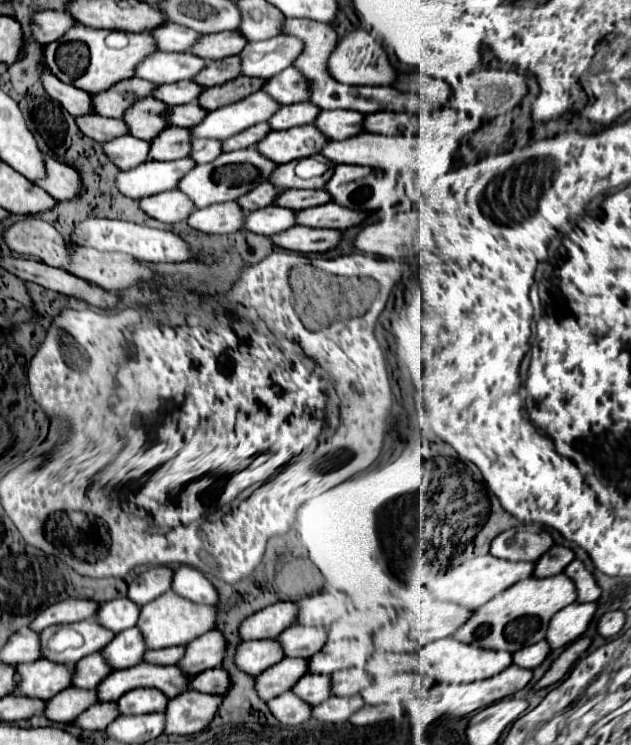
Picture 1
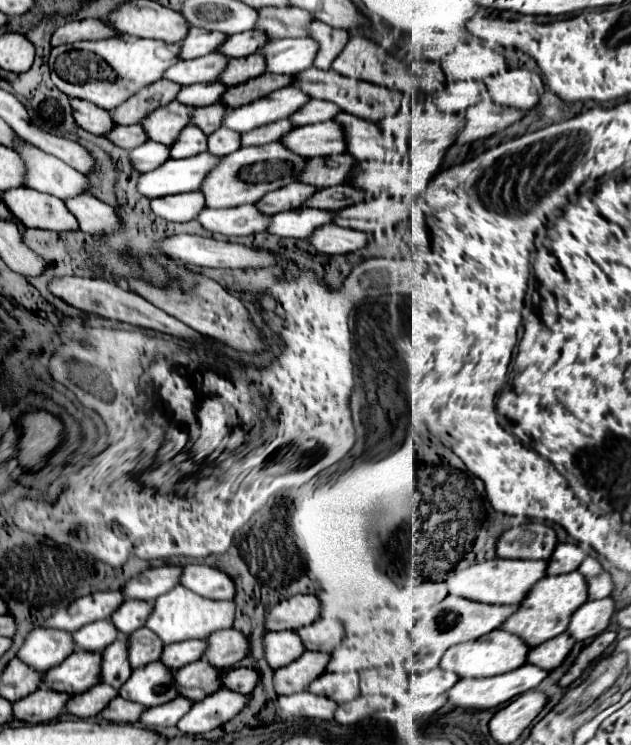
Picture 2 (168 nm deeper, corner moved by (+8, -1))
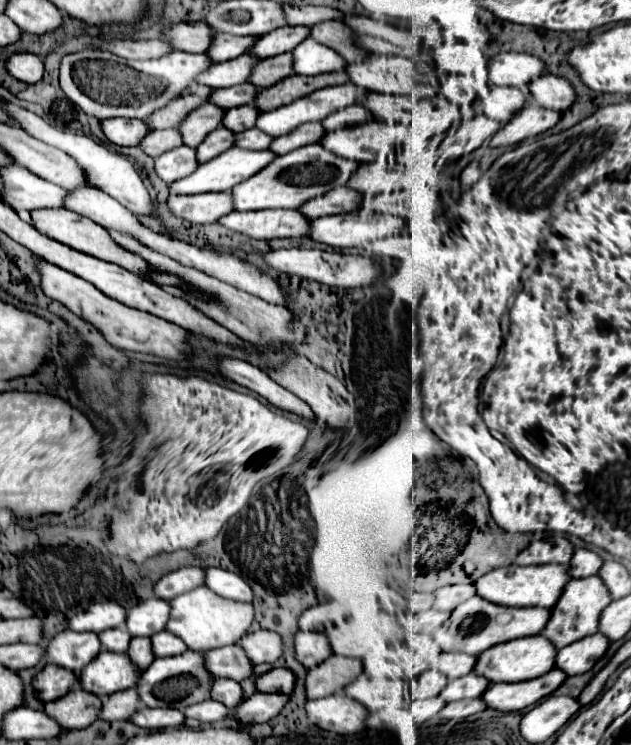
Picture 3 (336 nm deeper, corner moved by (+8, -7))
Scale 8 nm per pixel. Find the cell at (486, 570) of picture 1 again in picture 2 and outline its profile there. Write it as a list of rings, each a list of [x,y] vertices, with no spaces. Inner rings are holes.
[[[490,559],[476,565],[470,565],[462,571],[452,571],[446,577],[446,587],[450,595],[466,597],[470,601],[485,603],[486,605],[516,605],[530,587],[542,579],[546,573],[546,560],[513,560]]]

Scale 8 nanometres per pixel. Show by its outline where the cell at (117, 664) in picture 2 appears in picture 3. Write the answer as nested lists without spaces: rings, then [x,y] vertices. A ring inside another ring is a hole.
[[[134,637],[130,643],[130,649],[128,649],[128,655],[140,667],[140,671],[144,671],[154,661],[150,637]]]

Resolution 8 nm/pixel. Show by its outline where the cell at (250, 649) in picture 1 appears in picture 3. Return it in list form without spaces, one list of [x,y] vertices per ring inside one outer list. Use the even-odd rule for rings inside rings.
[[[300,631],[296,635],[296,657],[310,669],[318,663],[326,661],[332,651],[328,651],[328,639],[324,633],[312,633],[312,631]]]

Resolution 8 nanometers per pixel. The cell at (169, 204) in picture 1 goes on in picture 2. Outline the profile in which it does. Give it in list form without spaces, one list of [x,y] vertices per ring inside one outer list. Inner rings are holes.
[[[192,191],[192,193],[178,193],[178,195],[166,195],[166,197],[158,197],[150,201],[152,211],[166,219],[166,221],[190,221],[194,219],[200,209],[204,207],[204,197],[200,191]]]

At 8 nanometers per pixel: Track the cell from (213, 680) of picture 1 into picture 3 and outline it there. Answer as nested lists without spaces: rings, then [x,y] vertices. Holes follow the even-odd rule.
[[[272,669],[266,675],[258,677],[256,687],[264,693],[286,693],[290,695],[296,685],[296,675],[290,669]]]

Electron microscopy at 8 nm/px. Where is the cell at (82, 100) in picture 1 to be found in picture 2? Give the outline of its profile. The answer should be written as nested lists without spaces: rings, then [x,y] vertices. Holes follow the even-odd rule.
[[[70,99],[70,107],[72,107],[74,121],[88,133],[104,135],[106,131],[110,131],[114,127],[110,111],[96,107],[96,105],[90,105],[90,101]]]

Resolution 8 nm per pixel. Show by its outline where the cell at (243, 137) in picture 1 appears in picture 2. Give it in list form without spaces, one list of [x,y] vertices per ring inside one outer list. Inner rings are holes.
[[[286,119],[276,121],[276,123],[268,123],[264,127],[256,127],[250,133],[242,135],[242,147],[248,147],[248,145],[266,145],[266,143],[278,141],[278,137],[282,133],[288,133],[290,129],[292,129],[292,125]]]

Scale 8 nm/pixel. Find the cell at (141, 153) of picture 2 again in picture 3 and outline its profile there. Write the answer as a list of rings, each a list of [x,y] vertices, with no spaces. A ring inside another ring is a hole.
[[[178,147],[172,151],[166,151],[164,155],[156,157],[156,173],[166,181],[178,181],[186,175],[192,175],[194,169],[198,169],[198,159],[194,147]]]

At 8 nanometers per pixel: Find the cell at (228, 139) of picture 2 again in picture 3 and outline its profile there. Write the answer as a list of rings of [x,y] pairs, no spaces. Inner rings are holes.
[[[248,129],[236,135],[236,145],[244,147],[244,149],[268,149],[270,143],[274,141],[274,137],[266,135],[264,131],[258,129]]]

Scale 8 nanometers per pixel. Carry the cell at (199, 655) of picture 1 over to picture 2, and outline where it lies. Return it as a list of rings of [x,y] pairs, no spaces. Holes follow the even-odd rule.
[[[236,629],[216,631],[206,639],[202,659],[216,669],[230,669],[248,653],[248,639]]]

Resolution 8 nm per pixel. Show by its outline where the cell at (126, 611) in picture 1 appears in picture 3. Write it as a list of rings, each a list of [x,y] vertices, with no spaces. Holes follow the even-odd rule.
[[[150,597],[144,603],[138,603],[128,611],[126,629],[132,637],[152,637],[154,633],[166,627],[170,615],[170,603],[158,597]]]

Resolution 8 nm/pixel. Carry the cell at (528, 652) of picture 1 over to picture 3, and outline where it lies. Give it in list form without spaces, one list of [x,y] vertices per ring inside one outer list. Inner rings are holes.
[[[602,633],[584,637],[582,641],[576,641],[558,651],[556,667],[566,671],[568,675],[586,673],[594,667],[594,663],[598,659],[602,659],[606,655],[608,647],[610,647],[610,639],[606,639],[606,635],[602,635]]]

